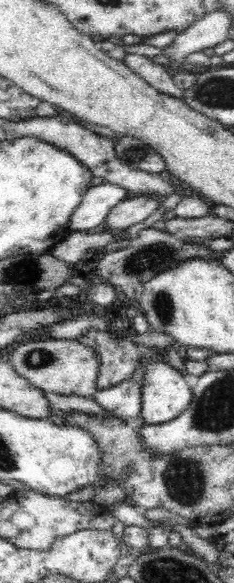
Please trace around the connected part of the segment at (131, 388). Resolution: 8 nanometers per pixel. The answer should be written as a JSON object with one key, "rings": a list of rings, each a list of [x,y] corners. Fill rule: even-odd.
{"rings":[[[142,356],[132,377],[109,389],[96,390],[94,398],[104,411],[120,418],[124,423],[132,423],[141,413],[142,383],[148,359]]]}

